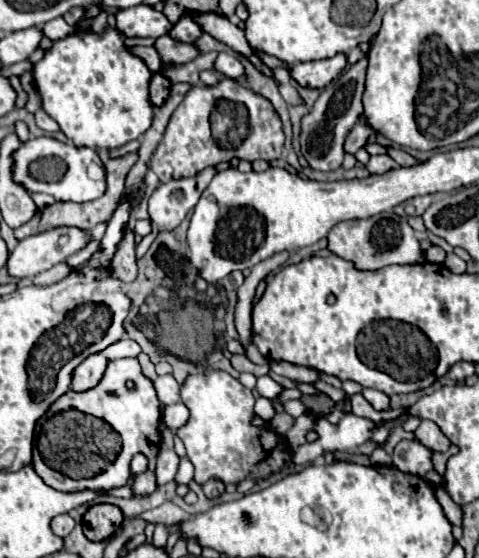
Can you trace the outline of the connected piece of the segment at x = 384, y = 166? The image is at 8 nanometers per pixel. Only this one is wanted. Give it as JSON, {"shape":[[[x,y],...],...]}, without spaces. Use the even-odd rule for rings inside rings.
{"shape":[[[384,154],[384,156],[372,156],[370,162],[366,164],[366,168],[370,170],[370,174],[384,174],[392,168],[398,168],[398,164],[390,156]]]}

